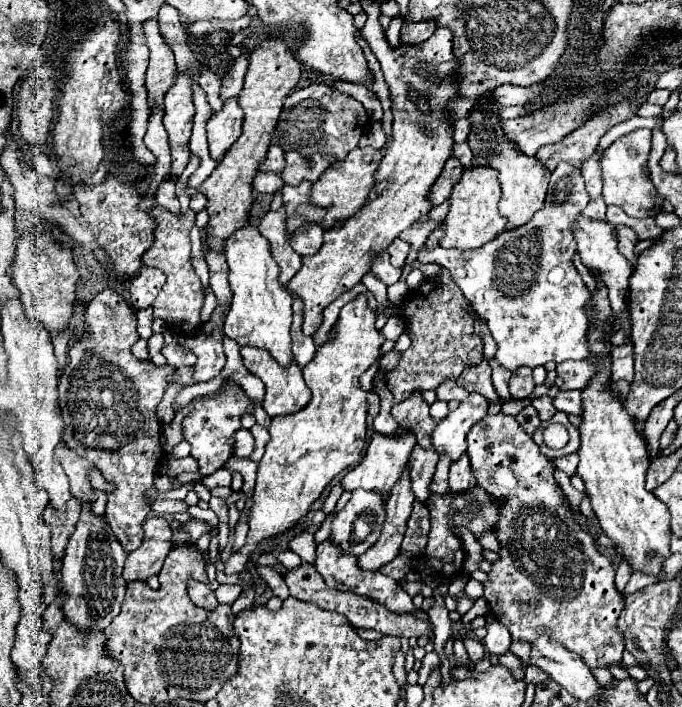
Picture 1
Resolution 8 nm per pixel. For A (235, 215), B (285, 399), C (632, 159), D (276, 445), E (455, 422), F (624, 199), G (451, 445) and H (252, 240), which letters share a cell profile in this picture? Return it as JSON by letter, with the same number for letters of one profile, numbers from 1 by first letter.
{"A":1,"B":2,"C":3,"D":4,"E":5,"F":3,"G":5,"H":6}

